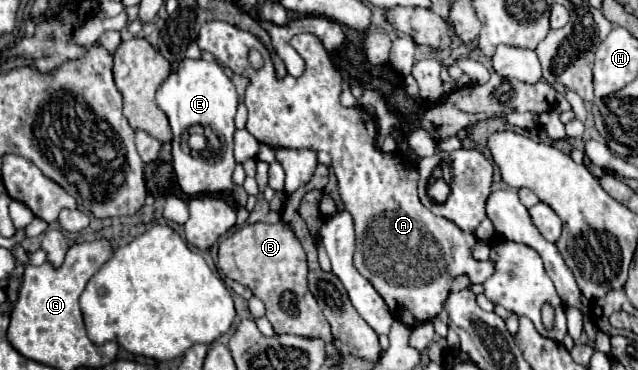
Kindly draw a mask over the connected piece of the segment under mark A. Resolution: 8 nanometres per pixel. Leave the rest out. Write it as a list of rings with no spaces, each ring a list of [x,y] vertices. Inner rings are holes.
[[[206,23],[198,31],[196,43],[202,51],[212,53],[218,63],[230,65],[234,73],[250,79],[244,95],[248,107],[246,129],[258,143],[326,151],[332,157],[340,199],[356,227],[354,267],[376,287],[390,313],[400,323],[416,327],[434,319],[450,293],[450,277],[464,273],[472,283],[484,283],[492,275],[492,261],[474,261],[470,255],[476,237],[464,233],[452,225],[452,221],[436,217],[420,203],[416,165],[398,153],[384,153],[378,149],[376,117],[360,107],[342,107],[340,91],[344,77],[334,69],[328,51],[314,35],[302,33],[291,38],[289,43],[304,59],[306,69],[300,77],[288,75],[282,79],[276,77],[270,51],[254,35],[230,23]],[[250,49],[262,53],[264,65],[260,69],[252,69],[248,61]],[[442,253],[446,265],[443,274]]]

